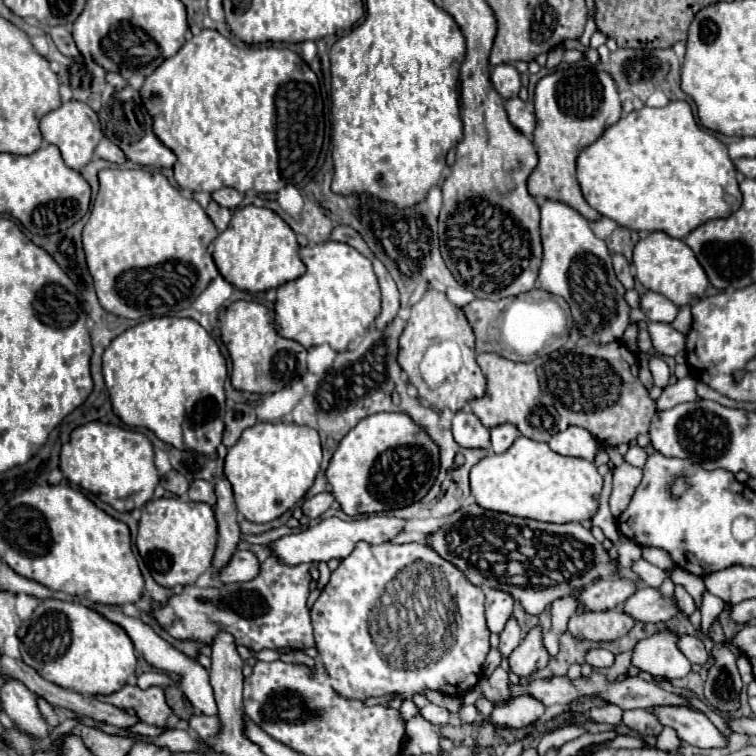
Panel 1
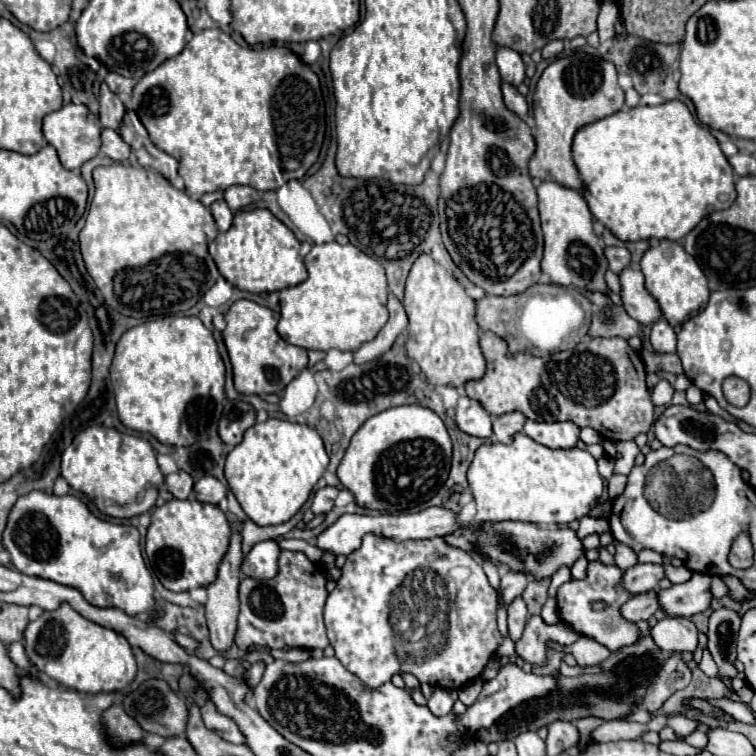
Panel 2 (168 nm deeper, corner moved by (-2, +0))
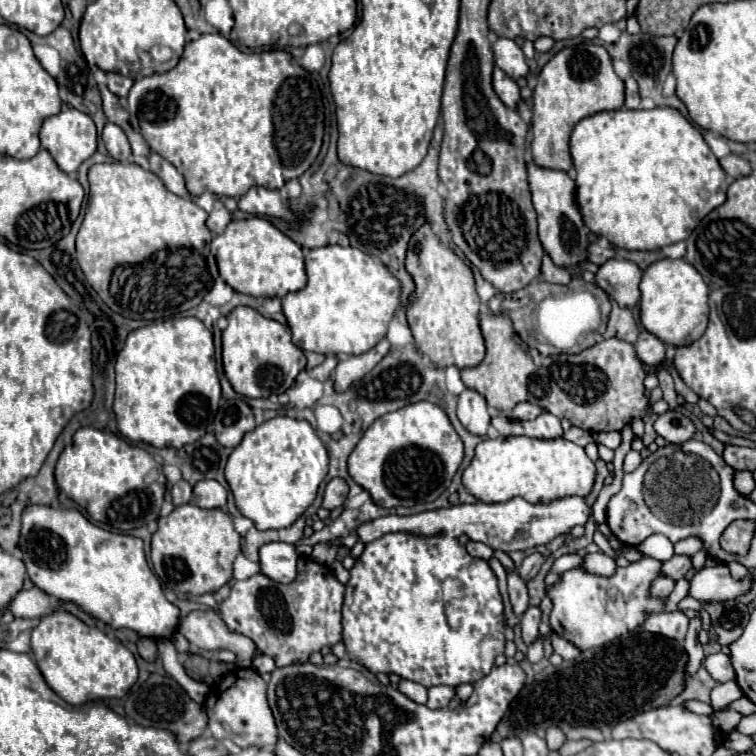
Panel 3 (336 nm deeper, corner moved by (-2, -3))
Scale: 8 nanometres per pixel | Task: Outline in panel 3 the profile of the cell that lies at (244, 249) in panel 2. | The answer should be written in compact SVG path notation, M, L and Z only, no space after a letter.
M251 216L245 220L233 220L223 234L211 240L211 252L217 258L221 278L241 294L283 298L307 284L301 246L265 218Z

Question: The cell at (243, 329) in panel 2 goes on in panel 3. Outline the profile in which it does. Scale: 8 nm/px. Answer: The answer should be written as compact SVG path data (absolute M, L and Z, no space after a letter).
M247 306L235 308L227 320L229 326L223 330L223 370L233 390L247 398L283 394L307 362L303 350L291 342L289 328Z

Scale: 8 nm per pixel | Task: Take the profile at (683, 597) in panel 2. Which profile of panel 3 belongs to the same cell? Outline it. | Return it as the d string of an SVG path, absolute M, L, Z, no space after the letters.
M719 564L715 568L703 568L691 578L689 596L693 596L699 602L719 602L743 596L751 590L751 586L753 586L753 576L735 580L729 574L727 564Z

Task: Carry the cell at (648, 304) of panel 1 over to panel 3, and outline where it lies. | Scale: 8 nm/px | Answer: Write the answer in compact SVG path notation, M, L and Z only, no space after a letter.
M611 258L599 266L595 282L603 288L619 306L635 306L641 298L639 282L643 270L631 260Z

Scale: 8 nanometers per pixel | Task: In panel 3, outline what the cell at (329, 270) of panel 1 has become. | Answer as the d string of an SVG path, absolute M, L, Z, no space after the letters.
M323 246L305 256L305 270L309 282L303 290L285 296L285 318L293 334L293 344L305 352L319 354L363 354L371 350L387 334L387 326L401 302L401 282L389 272L387 266L377 264L369 254L357 248Z

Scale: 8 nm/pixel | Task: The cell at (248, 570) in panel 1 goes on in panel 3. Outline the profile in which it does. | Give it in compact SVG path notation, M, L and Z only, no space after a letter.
M271 542L259 550L261 572L275 582L289 584L297 576L297 550L285 542Z

